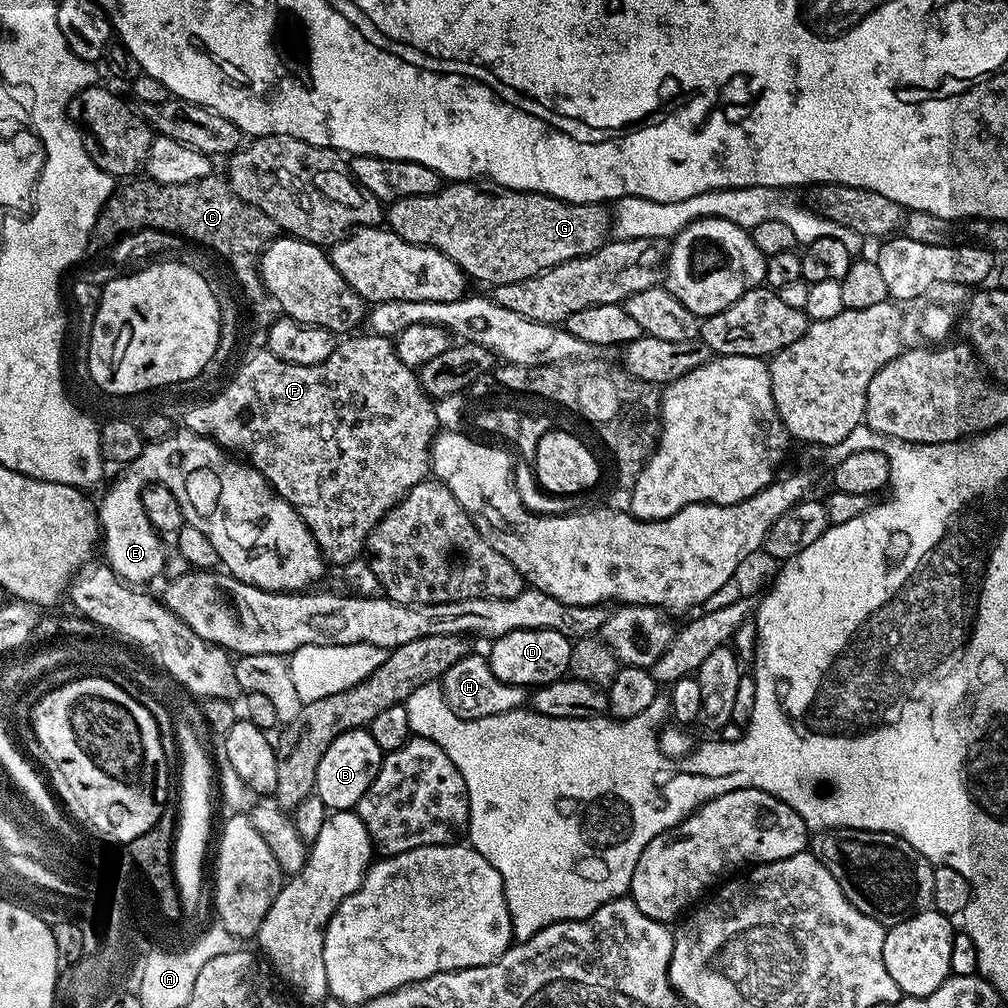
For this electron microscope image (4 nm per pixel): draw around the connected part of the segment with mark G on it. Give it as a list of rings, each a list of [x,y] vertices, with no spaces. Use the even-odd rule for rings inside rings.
[[[452,182],[447,186],[441,186],[434,194],[393,200],[386,208],[387,227],[391,228],[394,234],[398,234],[398,238],[402,238],[406,242],[417,244],[423,248],[433,248],[442,254],[446,254],[446,258],[453,260],[463,270],[465,276],[471,278],[473,281],[481,280],[482,283],[488,284],[487,286],[522,282],[526,278],[537,276],[538,273],[550,270],[562,262],[570,262],[574,258],[590,254],[609,239],[610,233],[614,228],[613,213],[602,204],[571,204],[570,202],[559,200],[553,196],[547,196],[541,192],[517,192],[515,190],[492,190],[496,192],[487,192],[486,189],[479,188],[478,185],[479,183],[476,182]]]

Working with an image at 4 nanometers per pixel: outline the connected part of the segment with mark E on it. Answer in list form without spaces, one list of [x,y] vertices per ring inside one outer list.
[[[139,460],[125,465],[119,472],[100,504],[98,502],[102,554],[104,552],[105,563],[121,581],[142,586],[142,583],[154,579],[160,572],[162,574],[167,565],[167,553],[164,554],[160,547],[161,537],[148,519],[141,498],[149,485],[161,483],[161,477],[145,471]]]

